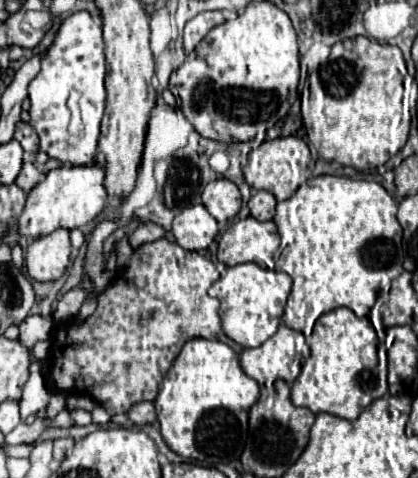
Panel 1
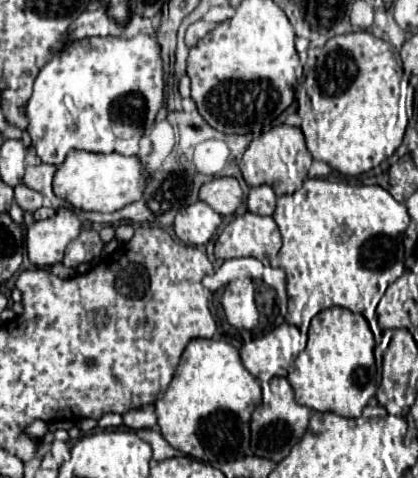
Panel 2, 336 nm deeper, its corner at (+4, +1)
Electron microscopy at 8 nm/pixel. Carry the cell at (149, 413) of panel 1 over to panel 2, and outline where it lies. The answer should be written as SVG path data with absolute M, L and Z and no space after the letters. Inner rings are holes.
M145 405L141 409L131 409L123 415L123 423L129 429L153 429L157 425L157 417L155 417L155 407L153 405Z

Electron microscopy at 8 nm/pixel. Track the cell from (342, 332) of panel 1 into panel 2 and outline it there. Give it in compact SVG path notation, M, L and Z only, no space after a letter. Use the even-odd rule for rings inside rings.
M329 307L317 313L311 319L305 351L297 357L295 369L287 375L297 403L313 411L359 417L379 387L373 347L373 333L363 315L351 313L345 307Z

